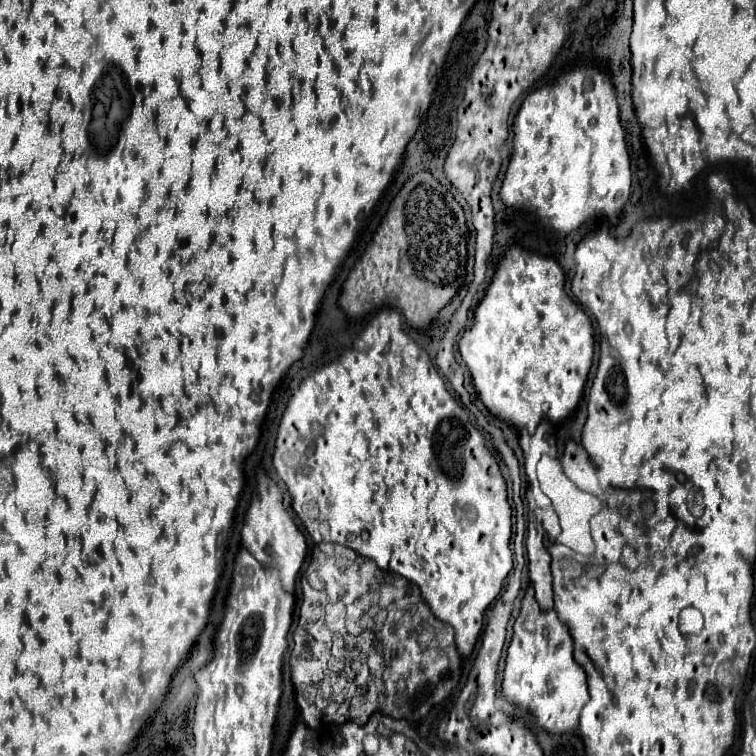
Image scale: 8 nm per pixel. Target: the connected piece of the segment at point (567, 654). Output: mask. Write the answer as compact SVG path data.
M533 585L527 587L521 613L513 625L501 691L517 707L529 709L535 721L549 733L575 731L579 711L587 701L585 671L573 657L573 639L569 629L553 609L541 611L539 603L535 601Z

